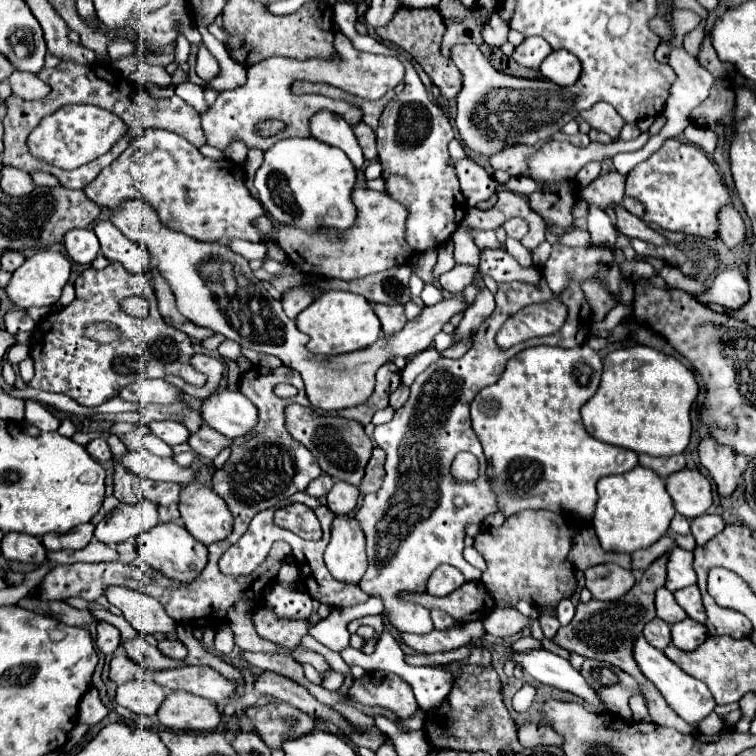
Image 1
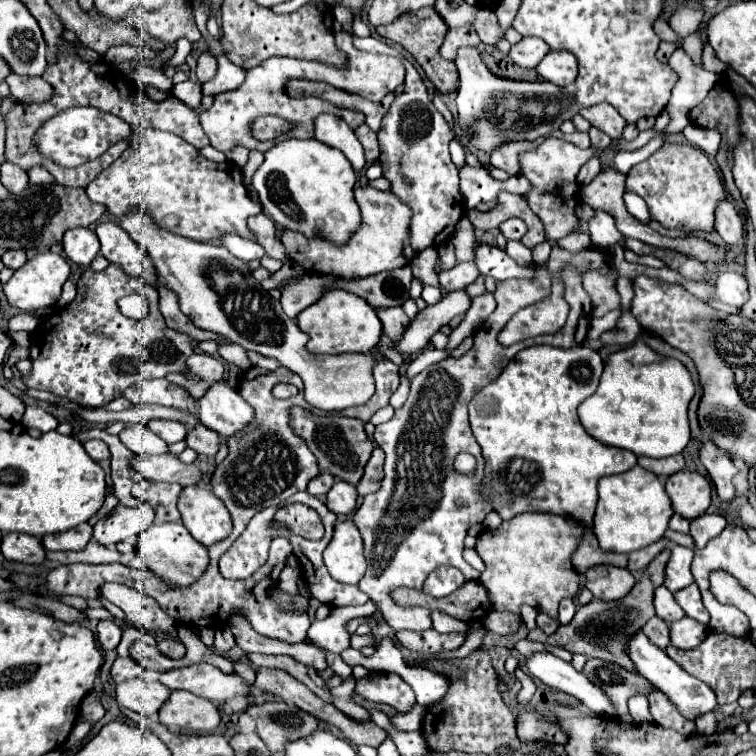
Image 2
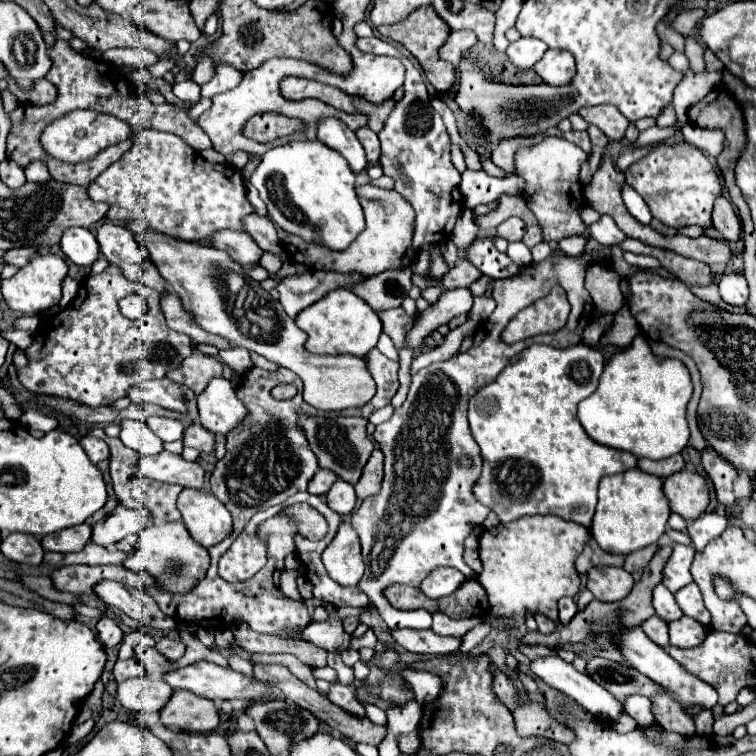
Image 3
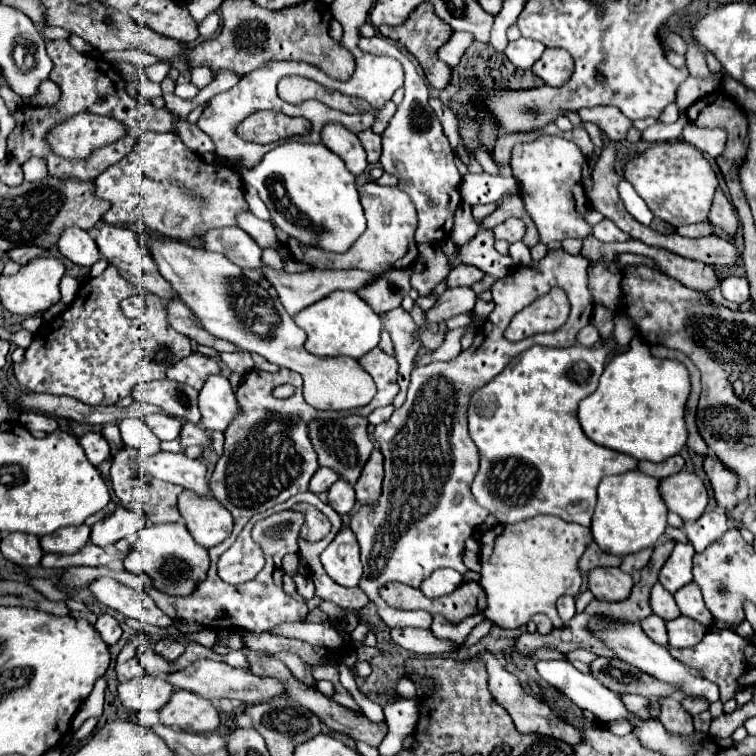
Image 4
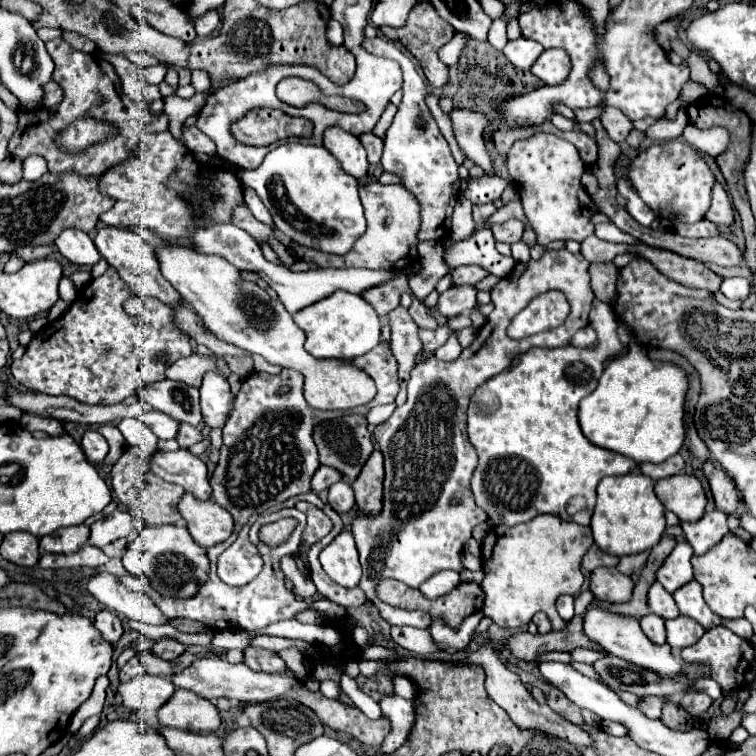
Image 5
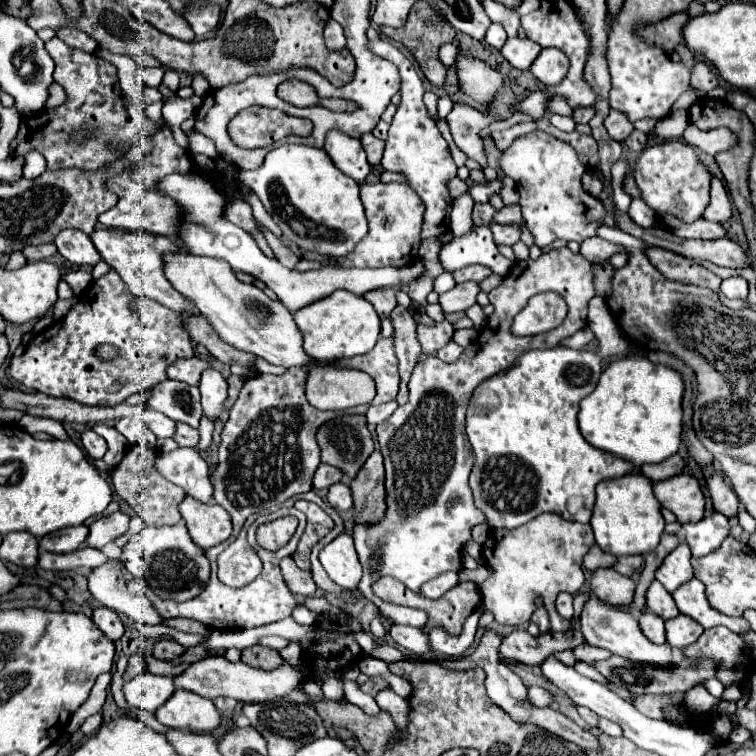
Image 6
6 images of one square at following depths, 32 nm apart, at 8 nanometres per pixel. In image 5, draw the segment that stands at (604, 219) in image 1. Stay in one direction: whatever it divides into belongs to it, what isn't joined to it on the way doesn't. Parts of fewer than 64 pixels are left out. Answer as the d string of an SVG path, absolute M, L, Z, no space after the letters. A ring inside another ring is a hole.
M612 222L596 224L594 234L596 234L600 240L606 240L606 242L624 242L624 244L634 244L634 242L636 242L632 236L628 236L626 232L622 232L620 228L616 228Z

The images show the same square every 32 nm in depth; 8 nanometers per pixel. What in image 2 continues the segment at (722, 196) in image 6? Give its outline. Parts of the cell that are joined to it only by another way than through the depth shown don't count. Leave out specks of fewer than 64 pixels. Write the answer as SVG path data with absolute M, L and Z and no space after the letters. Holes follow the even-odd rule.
M728 200L720 202L716 208L716 232L722 236L726 246L740 244L744 240L744 228L746 220L738 212L738 208Z

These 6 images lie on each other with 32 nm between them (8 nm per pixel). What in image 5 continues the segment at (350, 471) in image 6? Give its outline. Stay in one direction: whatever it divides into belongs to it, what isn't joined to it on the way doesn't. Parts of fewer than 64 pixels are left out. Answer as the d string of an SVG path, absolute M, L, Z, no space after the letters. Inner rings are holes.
M356 414L316 424L316 428L312 432L312 438L314 438L318 454L320 454L320 464L336 468L344 476L344 480L350 482L350 484L358 478L362 466L366 464L368 456L374 450L370 432L366 430L366 416L356 416Z

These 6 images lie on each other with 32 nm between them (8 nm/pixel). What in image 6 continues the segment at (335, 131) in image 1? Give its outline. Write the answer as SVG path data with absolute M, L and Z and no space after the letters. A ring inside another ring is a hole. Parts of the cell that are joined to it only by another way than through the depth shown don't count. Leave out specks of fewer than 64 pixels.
M336 130L328 132L324 150L332 156L334 164L344 174L352 176L356 182L366 180L366 176L372 170L366 160L366 152L364 152L360 140L356 140L352 136L344 136L344 132L336 132Z

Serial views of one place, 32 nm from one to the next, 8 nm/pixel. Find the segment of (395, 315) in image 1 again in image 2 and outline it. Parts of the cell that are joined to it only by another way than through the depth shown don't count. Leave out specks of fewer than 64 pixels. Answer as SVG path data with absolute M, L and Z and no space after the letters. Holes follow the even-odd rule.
M396 306L396 308L376 308L376 314L382 322L382 332L392 338L392 340L398 340L400 334L404 332L404 328L408 326L408 316L404 314L402 306Z

